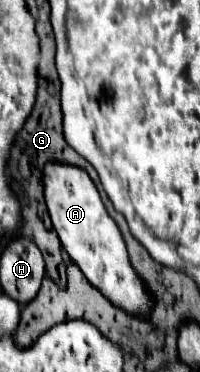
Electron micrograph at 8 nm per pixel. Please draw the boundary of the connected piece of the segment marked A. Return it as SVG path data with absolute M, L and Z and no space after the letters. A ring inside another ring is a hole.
M47 163L43 173L45 173L43 177L45 205L63 249L79 265L87 281L93 287L97 287L113 305L125 309L127 313L149 317L149 309L153 309L153 301L149 301L149 293L141 283L141 277L131 267L123 243L123 235L117 223L105 211L99 191L91 181L91 177L81 167L57 165L57 163Z

